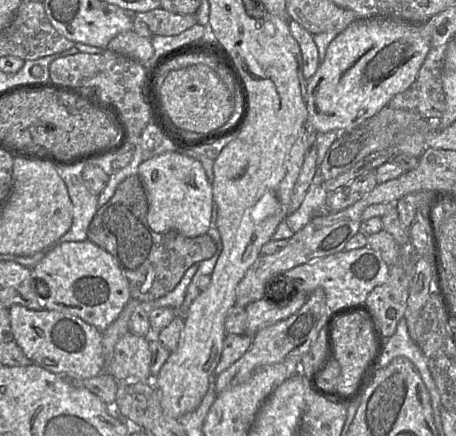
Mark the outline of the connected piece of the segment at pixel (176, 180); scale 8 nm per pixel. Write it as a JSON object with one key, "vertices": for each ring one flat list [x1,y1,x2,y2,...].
{"vertices":[[166,152,141,162,137,176,142,182,147,196,147,223,154,232,176,232,189,238,207,234,214,200,212,184,208,182,205,171,199,161,181,152]]}

